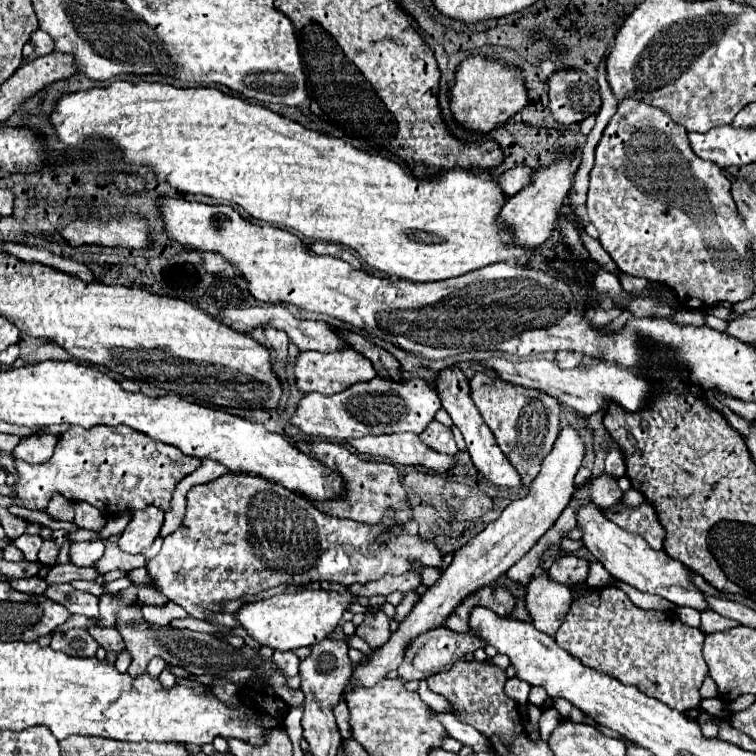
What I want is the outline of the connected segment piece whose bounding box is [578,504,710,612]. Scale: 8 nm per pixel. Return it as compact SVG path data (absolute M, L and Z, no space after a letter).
M588 504L588 506L580 508L578 510L578 526L584 530L584 538L582 538L584 546L594 554L594 558L614 578L634 586L640 592L658 594L676 606L690 606L698 612L710 610L708 602L704 600L704 594L694 586L692 578L688 576L686 566L680 560L670 558L664 550L652 550L642 536L630 534L630 532L622 530L620 526L612 524L598 506Z

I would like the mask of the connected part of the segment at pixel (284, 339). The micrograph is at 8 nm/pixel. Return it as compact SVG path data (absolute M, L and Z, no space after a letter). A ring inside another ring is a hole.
M264 328L264 334L266 334L266 340L270 344L270 348L274 350L274 356L276 360L284 362L286 360L286 346L288 346L288 336L284 336L284 332L280 332L278 328Z

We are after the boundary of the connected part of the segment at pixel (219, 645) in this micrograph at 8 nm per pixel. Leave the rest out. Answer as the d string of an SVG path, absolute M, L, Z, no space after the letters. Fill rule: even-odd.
M122 608L116 616L116 630L120 632L126 650L134 656L128 674L130 676L138 676L146 670L148 662L154 656L162 656L166 660L166 664L170 666L182 666L186 672L194 674L194 676L202 676L202 674L210 674L218 676L218 678L226 678L234 684L244 684L248 680L258 680L260 684L264 684L266 688L274 690L288 706L300 706L304 702L304 694L302 690L292 690L286 686L286 678L280 676L280 672L276 672L276 664L272 664L272 660L266 660L258 654L258 650L244 646L244 648L234 648L228 642L212 636L212 634L200 634L200 632L192 632L192 630L176 630L172 626L158 626L158 624L150 624L144 620L140 610L134 608Z

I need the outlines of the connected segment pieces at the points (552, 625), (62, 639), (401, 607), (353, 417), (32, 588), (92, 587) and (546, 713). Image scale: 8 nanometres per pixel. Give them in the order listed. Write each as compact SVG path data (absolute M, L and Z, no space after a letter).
M548 572L534 576L528 584L526 610L532 616L532 624L550 636L556 634L568 608L572 604L572 592L568 586L548 578Z
M70 628L64 632L54 632L50 648L66 652L68 656L86 658L86 656L96 656L98 642L88 634L86 628Z
M408 592L408 594L404 594L404 600L396 606L396 616L394 616L394 620L396 620L396 622L404 620L404 618L408 616L408 612L412 612L412 608L416 606L416 600L420 600L420 594L418 594L418 592Z
M402 370L400 380L376 376L368 382L354 384L352 388L340 394L332 396L322 396L316 392L306 394L300 400L300 406L294 412L290 424L298 426L302 432L310 436L322 436L332 442L346 442L368 434L394 434L394 432L420 434L434 420L440 408L442 406L434 388L416 372Z
M20 578L20 580L10 580L10 586L20 590L20 592L32 592L32 594L44 594L48 588L48 582L42 578Z
M74 580L74 588L78 588L78 590L82 590L82 592L90 592L90 594L94 594L94 596L104 596L104 594L110 594L110 596L116 596L116 594L112 594L112 592L106 592L104 590L104 586L102 584L98 584L98 582L82 582L82 580Z
M554 707L546 709L542 712L538 722L541 740L548 742L550 734L560 723L560 720L561 715Z

